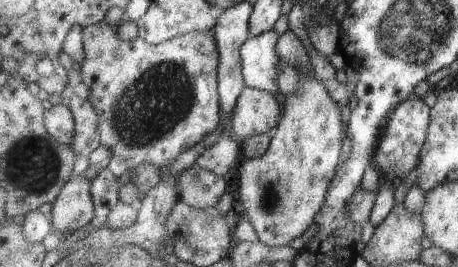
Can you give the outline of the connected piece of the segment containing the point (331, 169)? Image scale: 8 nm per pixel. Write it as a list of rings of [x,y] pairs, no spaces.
[[[302,77],[297,95],[282,99],[284,106],[279,125],[274,129],[268,150],[255,159],[243,159],[239,168],[240,191],[244,215],[255,226],[259,240],[271,247],[289,247],[292,240],[302,236],[324,206],[330,185],[337,175],[344,148],[344,122],[340,104],[334,102],[321,81]]]

